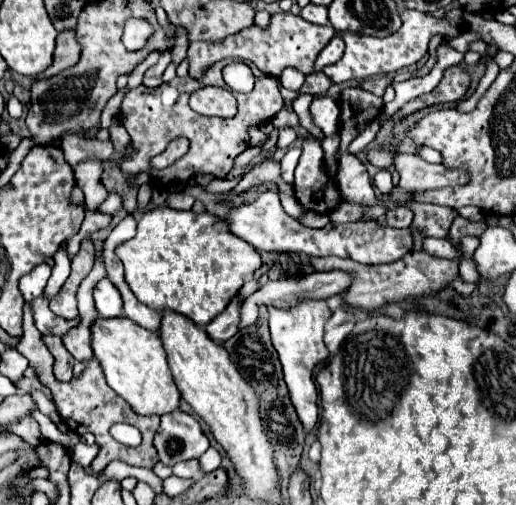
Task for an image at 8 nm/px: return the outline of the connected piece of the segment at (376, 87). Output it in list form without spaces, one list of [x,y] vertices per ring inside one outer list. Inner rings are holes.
[[[382,76],[382,78],[368,78],[368,80],[364,80],[360,86],[364,88],[364,90],[368,90],[368,92],[372,92],[372,94],[378,94],[378,96],[382,96],[384,94],[384,90],[386,90],[386,86],[392,82],[392,78],[386,78],[386,76]]]

